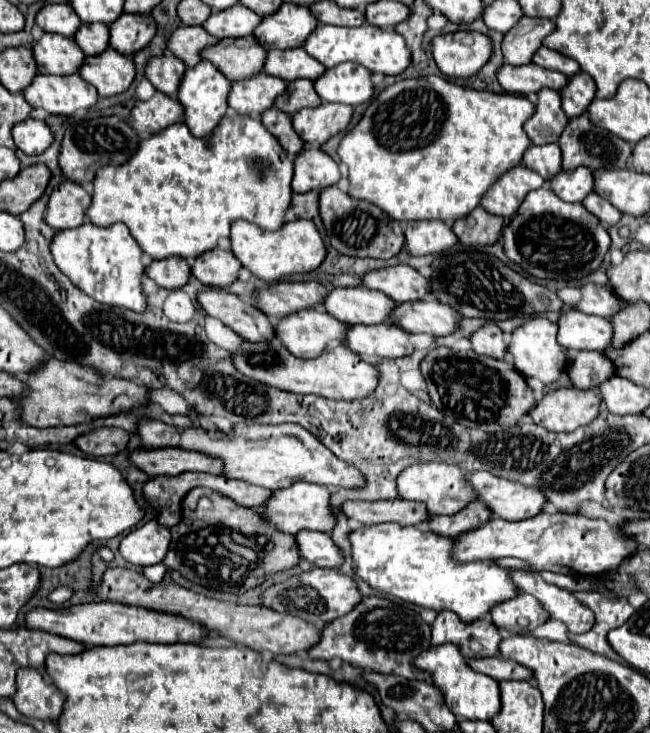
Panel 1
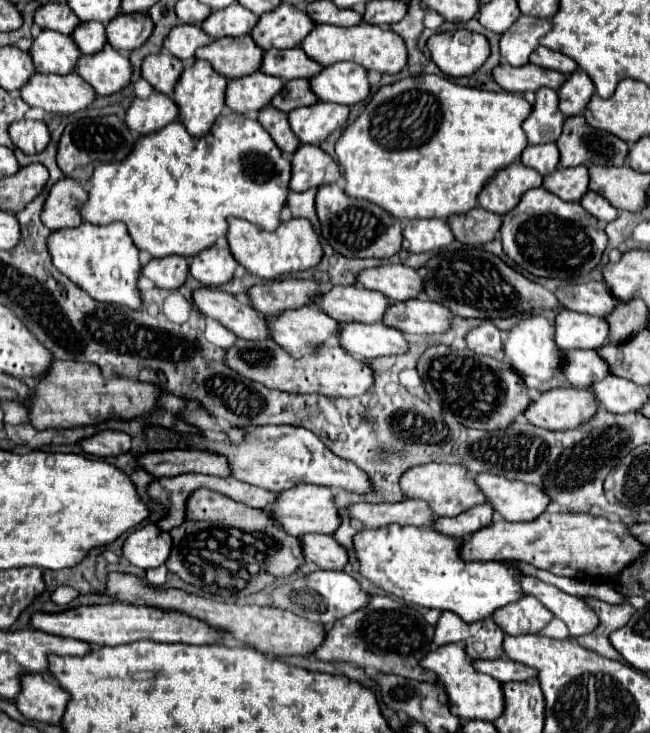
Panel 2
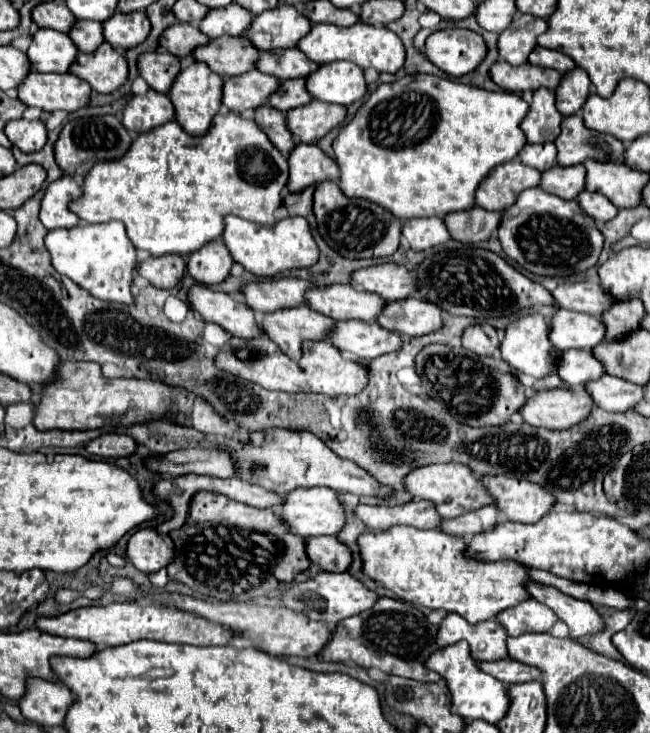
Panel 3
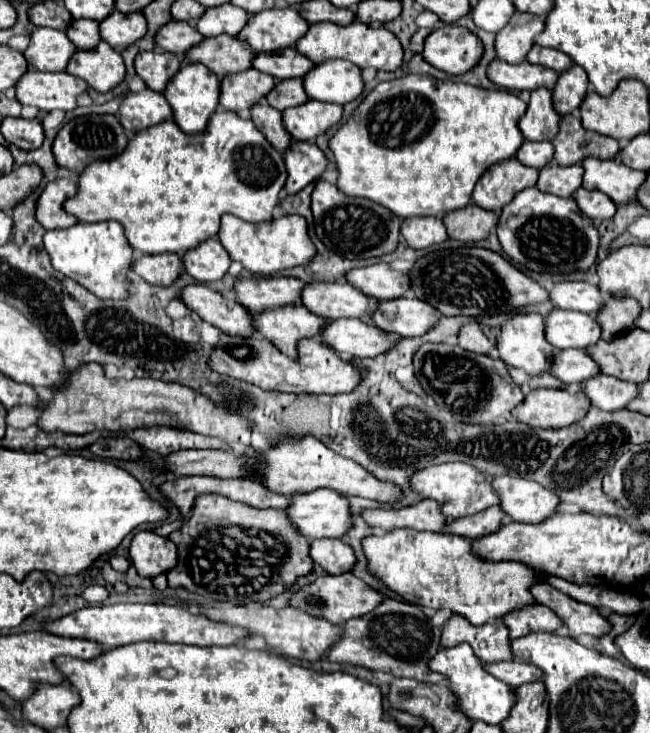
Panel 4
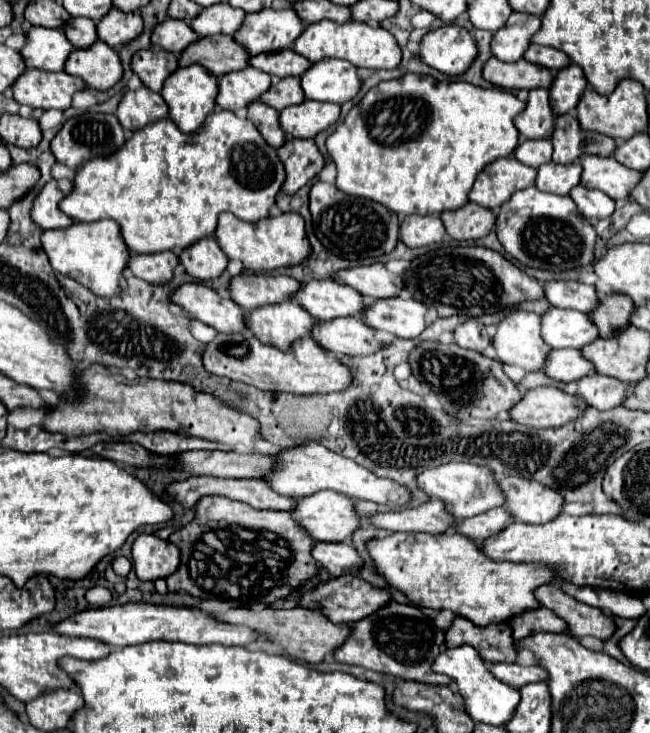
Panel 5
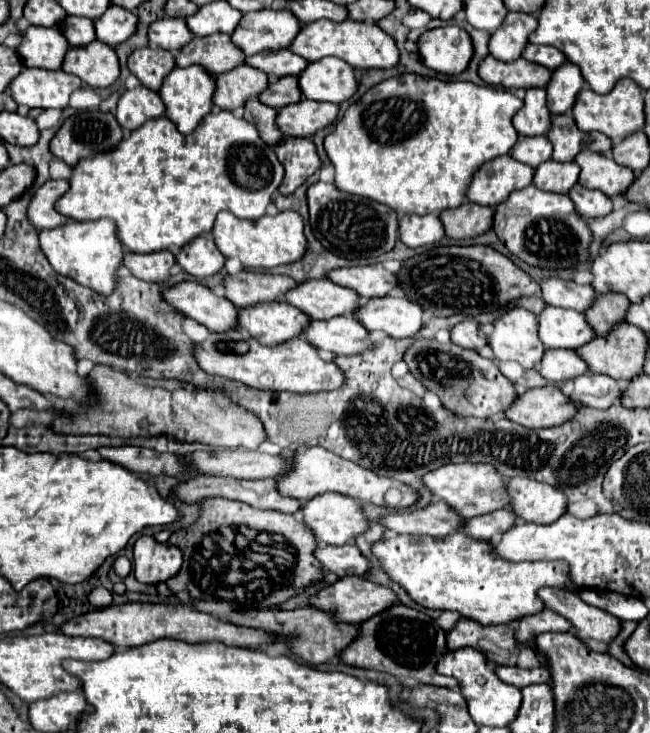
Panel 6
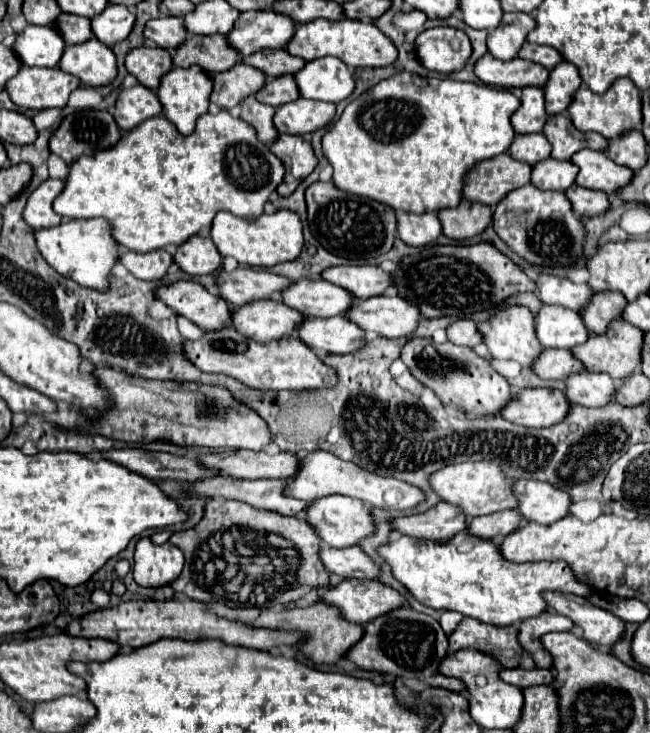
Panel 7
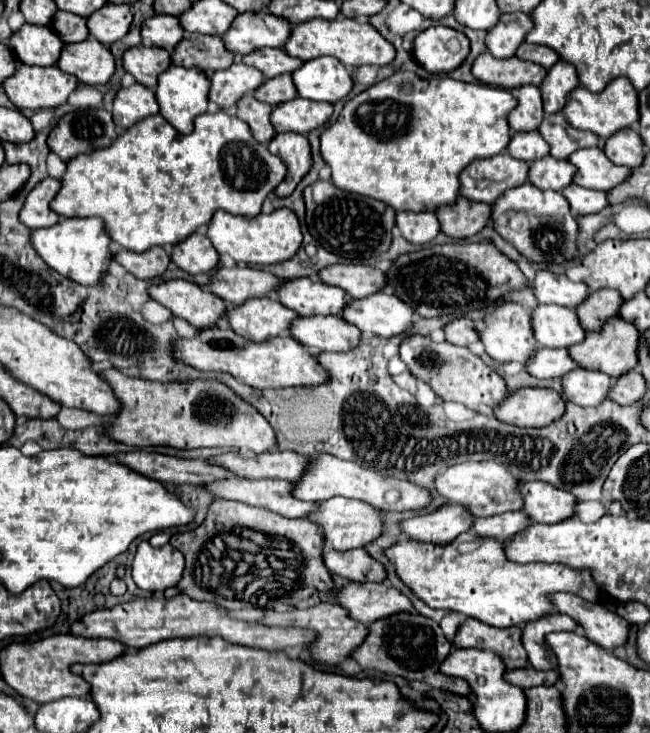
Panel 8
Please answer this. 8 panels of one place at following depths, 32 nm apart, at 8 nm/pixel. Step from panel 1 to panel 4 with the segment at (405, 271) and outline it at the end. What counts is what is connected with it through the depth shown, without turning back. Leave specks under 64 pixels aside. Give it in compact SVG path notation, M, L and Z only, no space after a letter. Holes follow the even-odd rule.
M380 262L366 268L356 268L346 274L346 280L360 288L368 296L376 296L380 300L396 300L402 298L410 288L410 276L406 272L396 272L390 264Z

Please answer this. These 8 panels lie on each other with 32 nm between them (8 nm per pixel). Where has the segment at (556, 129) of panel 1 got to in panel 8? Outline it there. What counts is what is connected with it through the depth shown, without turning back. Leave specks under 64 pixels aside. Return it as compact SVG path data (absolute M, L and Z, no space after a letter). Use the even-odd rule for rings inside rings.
M522 86L518 96L518 106L508 116L508 124L514 132L538 130L544 120L542 92L538 86Z

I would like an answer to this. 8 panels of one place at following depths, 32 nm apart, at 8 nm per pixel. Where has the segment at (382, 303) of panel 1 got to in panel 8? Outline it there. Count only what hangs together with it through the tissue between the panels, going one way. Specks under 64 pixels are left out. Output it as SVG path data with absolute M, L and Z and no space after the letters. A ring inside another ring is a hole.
M312 278L286 282L278 288L278 300L290 310L296 310L300 316L342 314L348 304L344 290Z

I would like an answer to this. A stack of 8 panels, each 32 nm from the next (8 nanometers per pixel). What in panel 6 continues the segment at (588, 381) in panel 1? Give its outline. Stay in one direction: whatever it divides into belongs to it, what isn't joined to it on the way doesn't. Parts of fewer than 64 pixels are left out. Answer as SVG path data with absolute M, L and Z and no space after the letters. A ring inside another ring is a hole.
M546 350L540 374L554 382L566 382L586 374L590 368L576 350Z

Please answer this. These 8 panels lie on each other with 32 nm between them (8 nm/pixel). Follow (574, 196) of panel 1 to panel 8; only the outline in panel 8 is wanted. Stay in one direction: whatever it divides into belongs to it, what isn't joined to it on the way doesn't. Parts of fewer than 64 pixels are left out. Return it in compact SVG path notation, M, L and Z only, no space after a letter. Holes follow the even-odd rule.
M552 156L540 158L530 164L530 184L536 184L540 190L564 190L572 184L576 166L568 160L556 160Z

